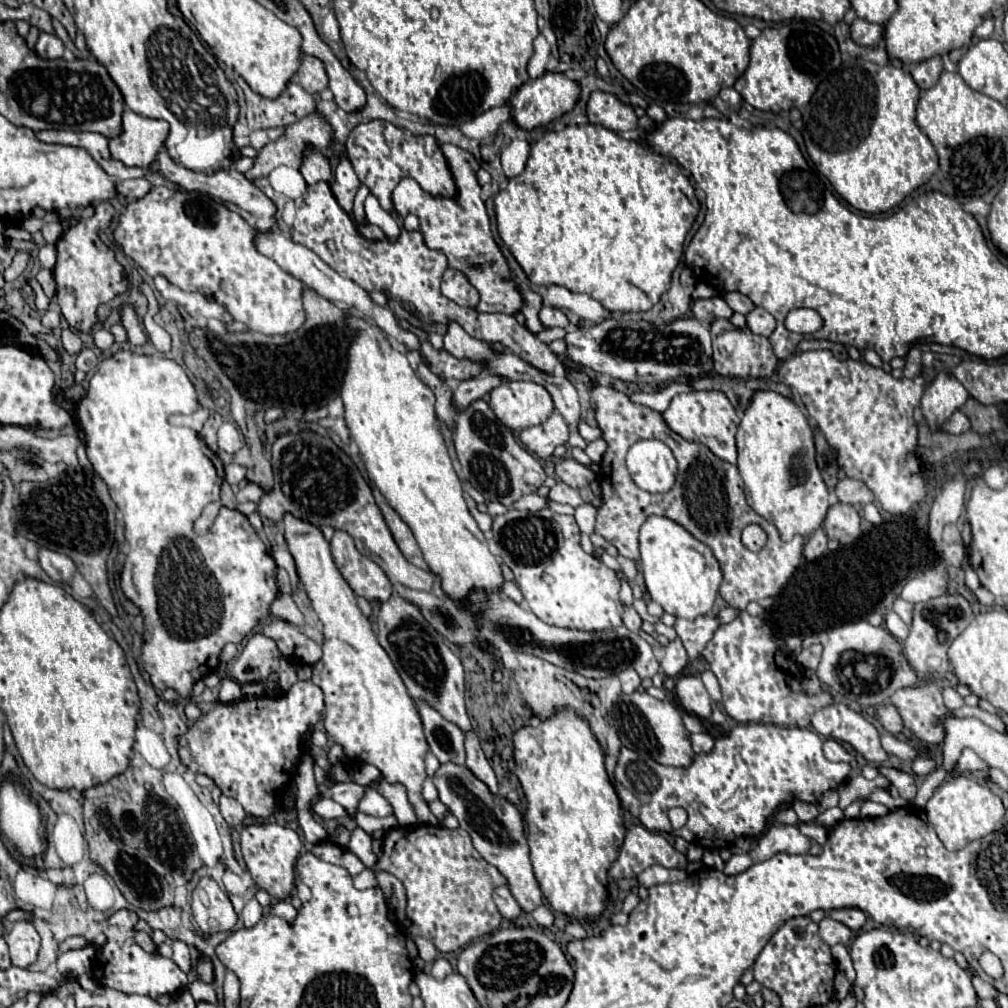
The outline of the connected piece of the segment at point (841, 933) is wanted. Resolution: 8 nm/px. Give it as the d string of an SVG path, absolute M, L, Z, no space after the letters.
M824 918L818 922L818 934L828 946L834 946L834 944L846 944L852 936L852 930L846 928L844 924L838 924L832 918Z

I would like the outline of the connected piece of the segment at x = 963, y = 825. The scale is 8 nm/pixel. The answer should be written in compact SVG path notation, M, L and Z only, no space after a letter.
M958 776L934 790L932 798L926 804L926 814L928 820L934 824L942 844L948 850L960 850L968 842L984 838L986 834L998 830L1004 818L1004 806L1002 800L988 786L982 786L966 776Z

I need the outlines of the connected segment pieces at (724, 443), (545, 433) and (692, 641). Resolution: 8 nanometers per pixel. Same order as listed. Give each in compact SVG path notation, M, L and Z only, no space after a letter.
M690 392L690 394L678 394L670 400L670 406L662 412L662 420L670 430L674 430L678 436L690 442L704 444L718 456L720 460L726 460L730 464L736 464L736 428L740 424L740 418L736 416L736 410L726 400L724 392Z
M554 412L546 422L522 430L520 440L536 456L550 458L558 444L568 442L568 424L558 412Z
M724 608L716 616L698 616L696 620L678 618L674 628L676 628L676 634L680 636L686 652L688 652L688 658L690 660L696 660L702 654L702 650L708 644L708 640L712 638L714 630L722 622L730 622L736 614L738 614L738 610Z

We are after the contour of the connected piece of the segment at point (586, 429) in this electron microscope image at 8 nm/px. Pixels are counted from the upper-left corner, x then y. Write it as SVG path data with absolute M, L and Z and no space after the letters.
M580 422L580 426L578 426L578 432L580 432L580 436L582 436L586 442L592 442L592 440L596 440L596 438L602 436L602 430L600 430L600 428L592 428L592 426L582 424L582 422Z

